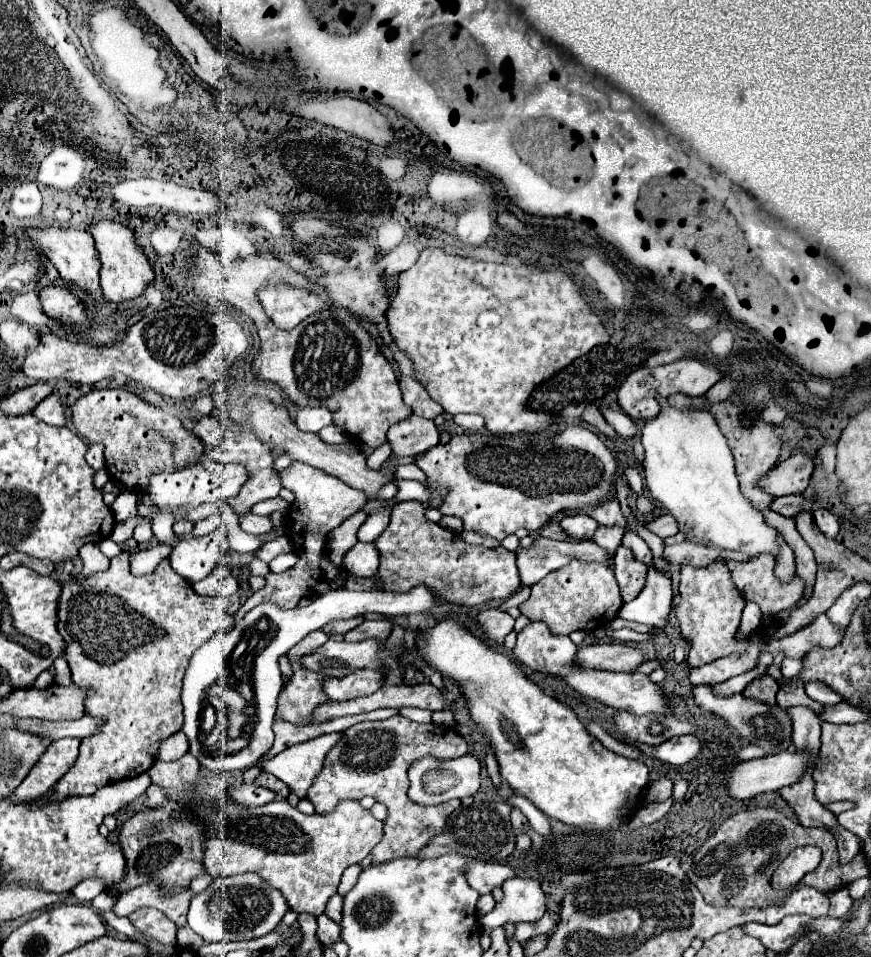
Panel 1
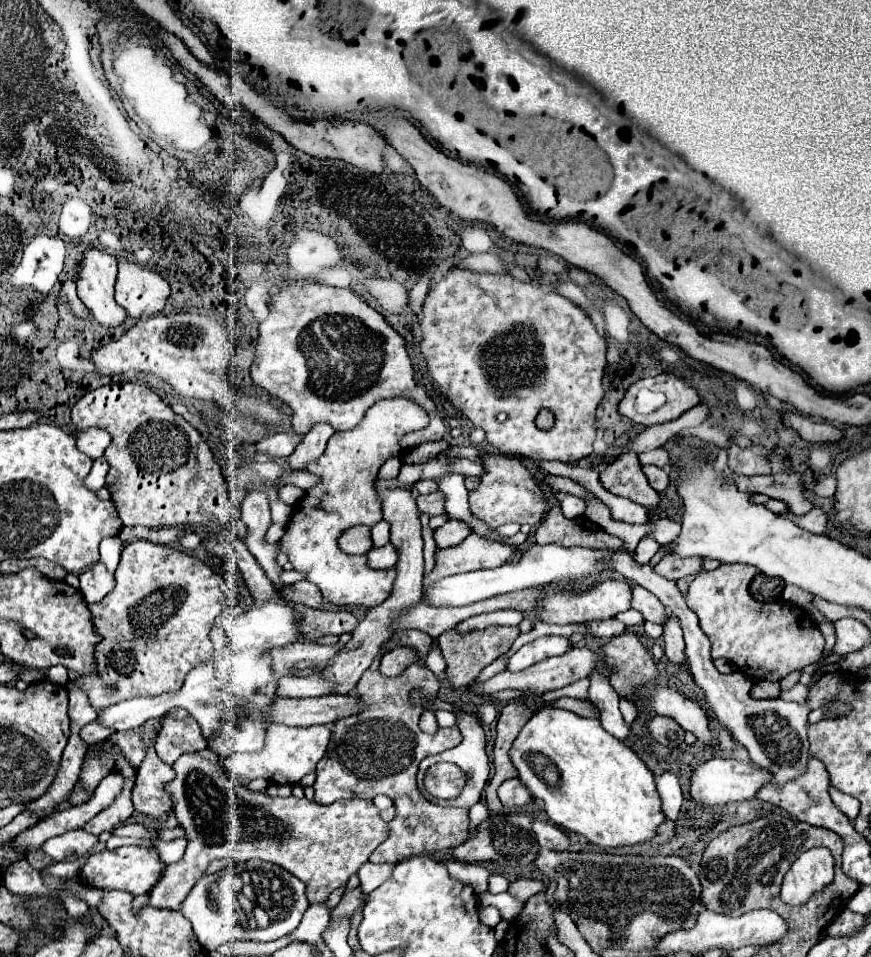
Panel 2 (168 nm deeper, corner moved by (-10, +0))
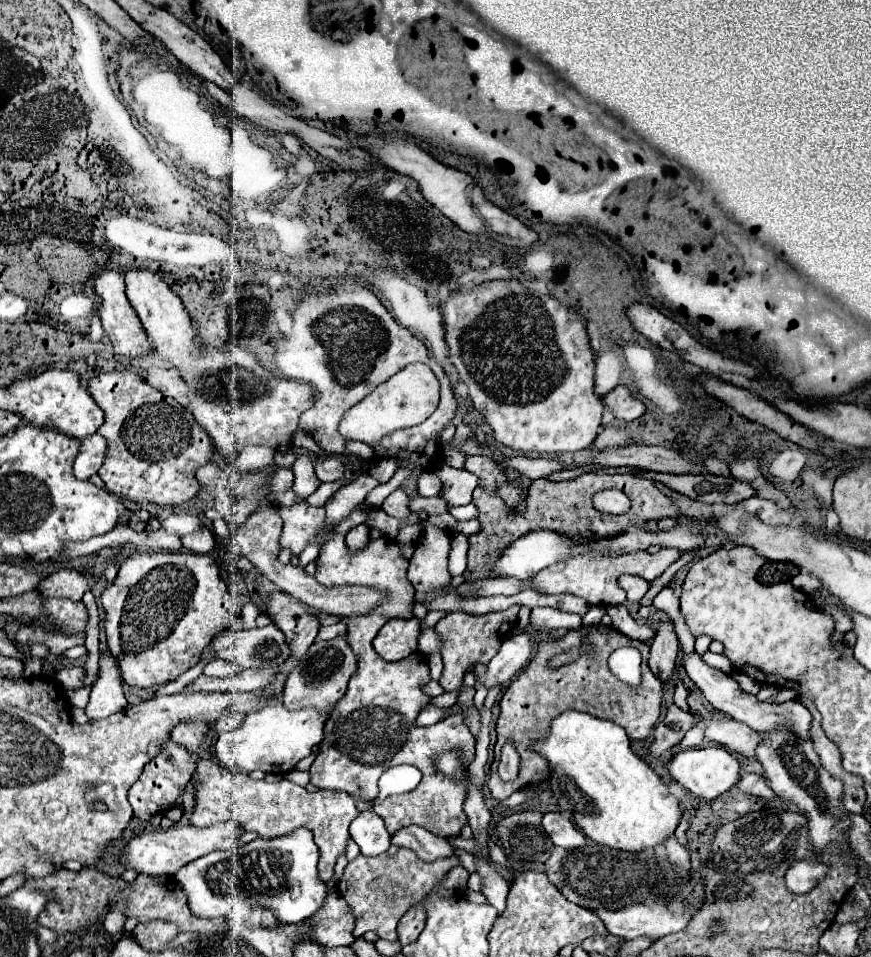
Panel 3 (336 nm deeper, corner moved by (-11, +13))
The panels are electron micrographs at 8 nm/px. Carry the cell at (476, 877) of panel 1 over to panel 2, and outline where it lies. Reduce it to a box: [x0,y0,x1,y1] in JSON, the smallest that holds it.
[442,859,490,893]

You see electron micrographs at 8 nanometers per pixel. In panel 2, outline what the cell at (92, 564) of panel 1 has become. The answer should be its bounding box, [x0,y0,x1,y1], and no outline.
[78,561,114,605]

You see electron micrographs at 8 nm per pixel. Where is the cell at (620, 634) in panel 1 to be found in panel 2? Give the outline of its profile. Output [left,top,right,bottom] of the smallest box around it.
[580,619,624,637]

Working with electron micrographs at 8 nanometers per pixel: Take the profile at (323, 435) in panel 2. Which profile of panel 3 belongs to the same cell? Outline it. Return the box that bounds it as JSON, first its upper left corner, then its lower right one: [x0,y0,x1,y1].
[293,454,319,498]

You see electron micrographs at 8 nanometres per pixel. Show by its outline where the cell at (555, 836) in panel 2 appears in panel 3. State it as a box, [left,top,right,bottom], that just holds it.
[543,812,585,850]

